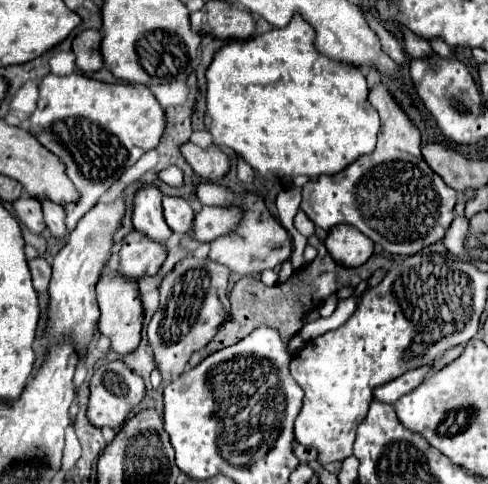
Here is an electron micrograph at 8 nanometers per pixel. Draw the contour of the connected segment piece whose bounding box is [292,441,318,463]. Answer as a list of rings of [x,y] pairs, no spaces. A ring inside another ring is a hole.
[[[298,441],[292,443],[292,445],[294,445],[294,455],[298,457],[300,463],[306,463],[306,461],[318,459],[318,451],[316,451],[316,449],[310,449],[310,447],[304,447],[304,445],[298,445]]]

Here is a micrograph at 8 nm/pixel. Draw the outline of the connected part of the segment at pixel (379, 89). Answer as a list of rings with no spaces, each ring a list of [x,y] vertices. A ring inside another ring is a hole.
[[[378,83],[370,89],[368,99],[378,109],[382,123],[378,131],[376,149],[370,155],[358,157],[354,163],[350,163],[344,171],[336,175],[322,175],[318,179],[310,179],[302,187],[300,209],[310,217],[314,225],[326,231],[334,225],[350,223],[366,237],[370,237],[374,243],[382,245],[382,249],[390,255],[416,255],[444,239],[454,219],[456,191],[452,187],[446,187],[446,183],[424,163],[424,157],[420,155],[420,129],[396,103],[390,89],[384,83]]]

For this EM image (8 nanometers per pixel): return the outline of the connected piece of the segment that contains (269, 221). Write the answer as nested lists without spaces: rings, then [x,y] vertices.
[[[200,183],[196,189],[196,195],[202,201],[202,205],[220,205],[223,207],[236,205],[242,207],[246,213],[242,223],[238,225],[238,229],[212,241],[212,249],[208,253],[208,257],[212,261],[226,265],[234,273],[252,275],[252,273],[262,273],[266,269],[274,269],[290,257],[292,253],[291,237],[288,231],[270,215],[262,197],[258,197],[254,193],[232,193],[218,183]]]

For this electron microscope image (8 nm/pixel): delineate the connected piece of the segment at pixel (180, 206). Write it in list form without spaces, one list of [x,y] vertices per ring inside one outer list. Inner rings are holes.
[[[164,197],[164,217],[174,233],[188,233],[194,223],[194,211],[182,197]]]

